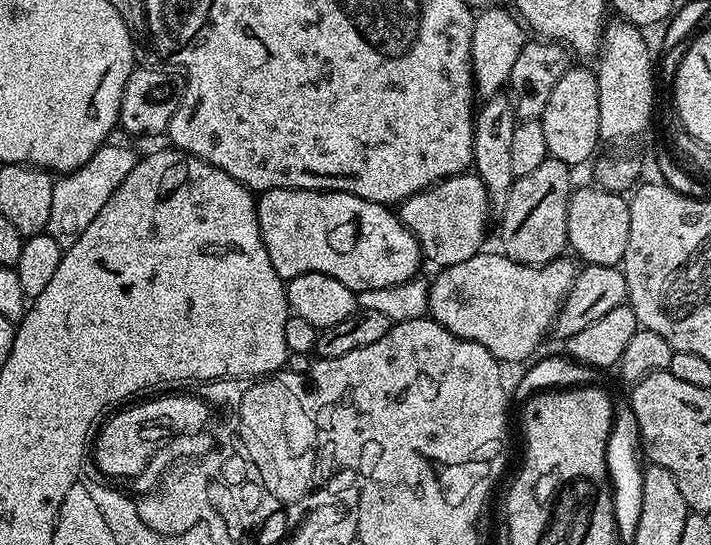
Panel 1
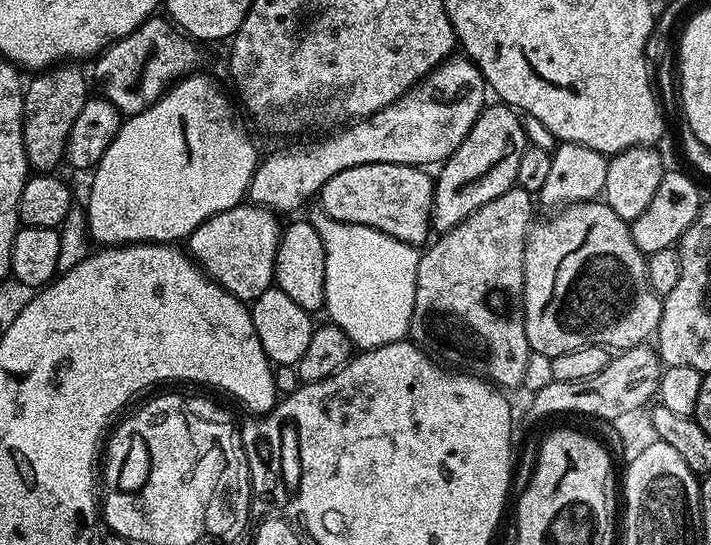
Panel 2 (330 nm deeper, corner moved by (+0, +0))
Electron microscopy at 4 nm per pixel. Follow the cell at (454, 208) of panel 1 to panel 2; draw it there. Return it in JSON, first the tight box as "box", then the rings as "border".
{"box":[318,164,434,246],"border":[[[367,164],[354,166],[350,170],[342,170],[342,174],[334,174],[330,182],[326,182],[318,193],[319,207],[330,218],[347,224],[365,224],[371,228],[382,230],[394,238],[413,246],[424,246],[433,235],[432,203],[434,202],[434,180],[427,176],[425,169],[410,164]]]}

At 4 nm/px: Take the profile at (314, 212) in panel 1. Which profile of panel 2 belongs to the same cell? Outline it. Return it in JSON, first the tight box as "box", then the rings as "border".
{"box":[186,202,282,302],"border":[[[241,202],[235,208],[226,210],[198,226],[192,231],[186,241],[187,251],[193,260],[227,292],[234,294],[239,300],[251,302],[257,300],[267,289],[274,284],[274,262],[276,251],[280,245],[282,224],[279,224],[277,213],[269,208],[262,208],[251,202]]]}

